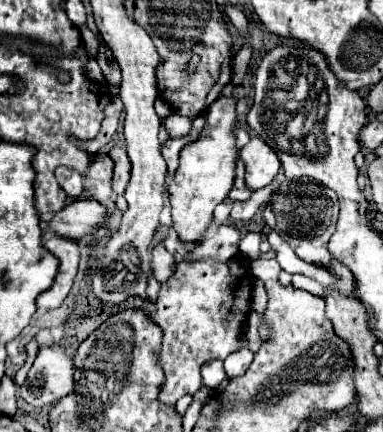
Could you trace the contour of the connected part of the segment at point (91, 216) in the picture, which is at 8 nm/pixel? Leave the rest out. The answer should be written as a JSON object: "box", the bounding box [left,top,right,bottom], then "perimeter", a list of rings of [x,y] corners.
{"box":[48,199,106,239],"perimeter":[[[78,199],[66,205],[48,223],[50,235],[62,235],[64,239],[80,239],[94,233],[106,219],[106,209],[96,199]]]}

